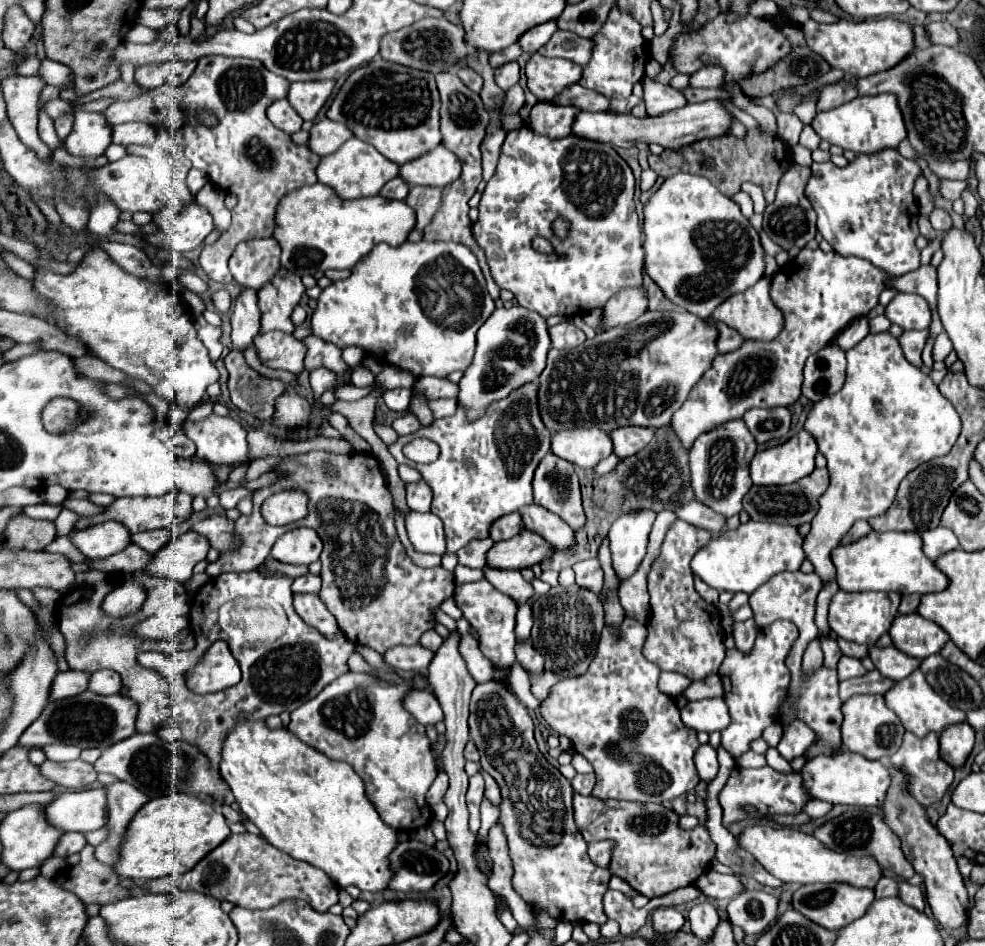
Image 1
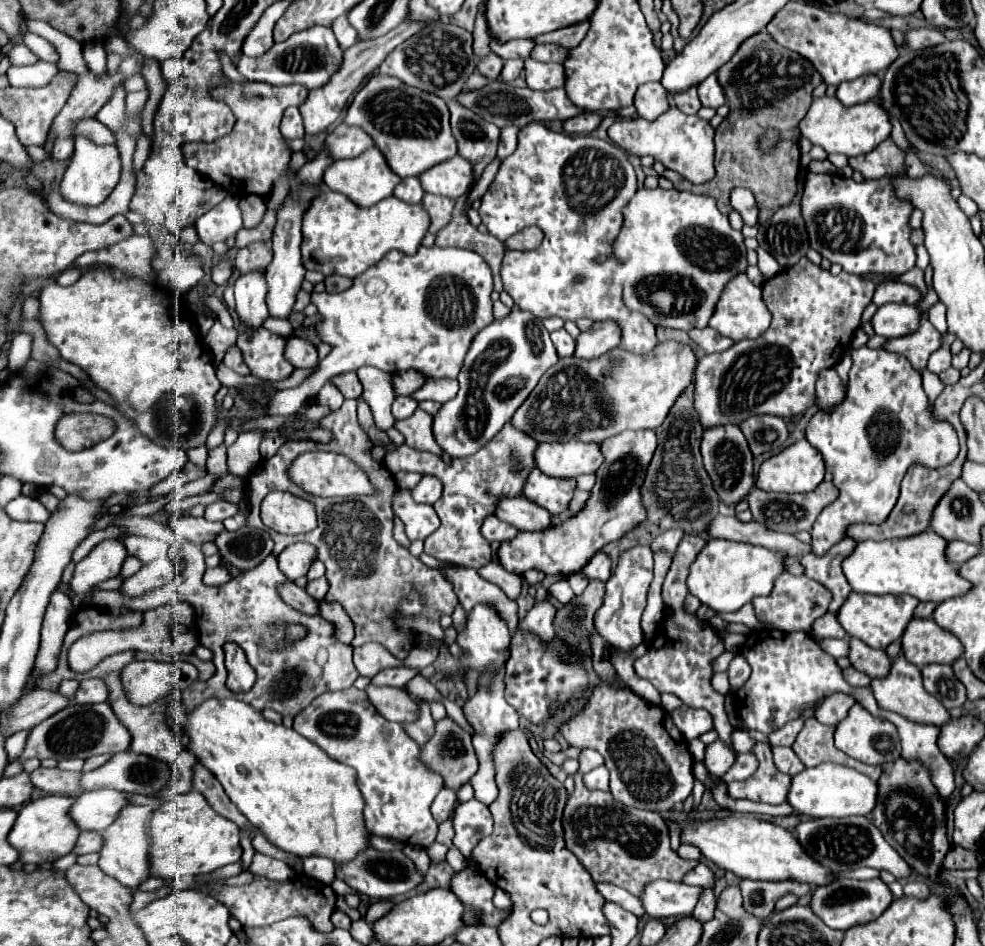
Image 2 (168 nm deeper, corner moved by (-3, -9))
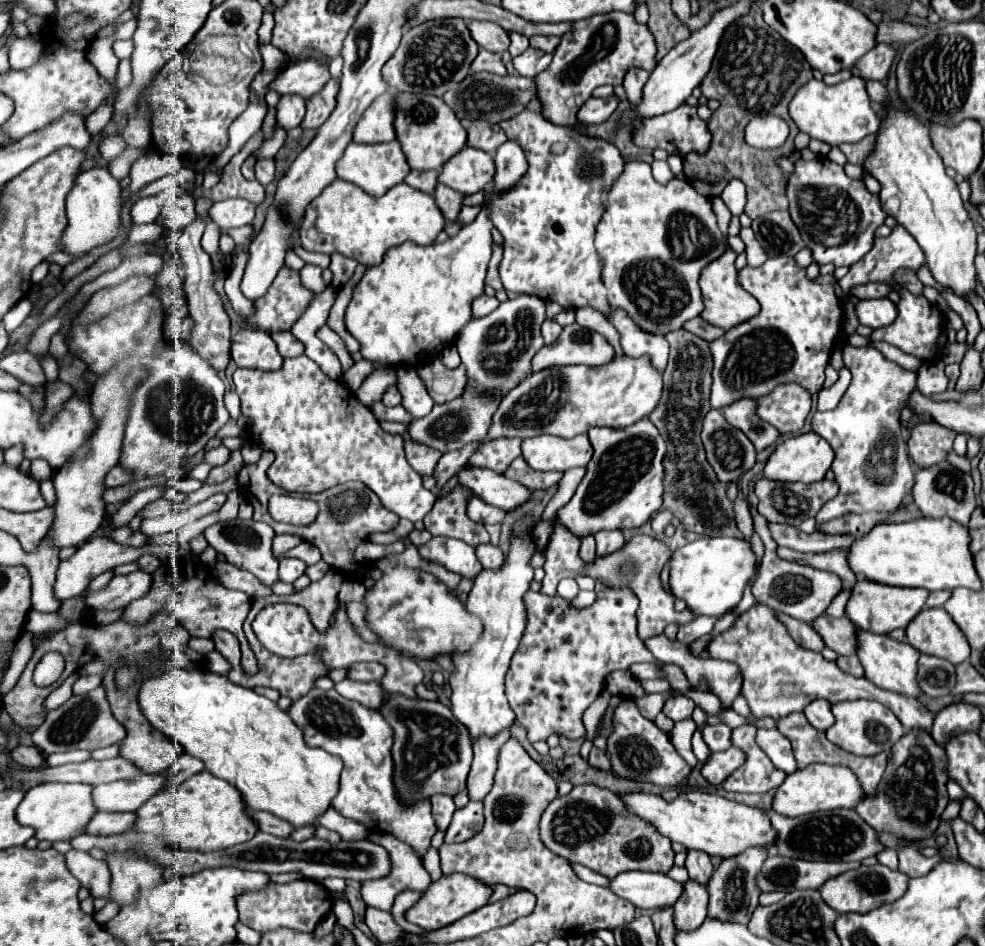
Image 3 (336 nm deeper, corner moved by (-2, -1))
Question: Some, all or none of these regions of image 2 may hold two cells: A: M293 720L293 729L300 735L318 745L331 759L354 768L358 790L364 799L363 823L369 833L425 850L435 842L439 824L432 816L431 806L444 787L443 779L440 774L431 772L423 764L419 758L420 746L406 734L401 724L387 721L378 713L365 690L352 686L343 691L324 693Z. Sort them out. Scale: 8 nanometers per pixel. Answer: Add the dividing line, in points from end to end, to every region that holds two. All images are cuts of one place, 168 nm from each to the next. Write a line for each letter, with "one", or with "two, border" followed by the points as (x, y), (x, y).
A: one

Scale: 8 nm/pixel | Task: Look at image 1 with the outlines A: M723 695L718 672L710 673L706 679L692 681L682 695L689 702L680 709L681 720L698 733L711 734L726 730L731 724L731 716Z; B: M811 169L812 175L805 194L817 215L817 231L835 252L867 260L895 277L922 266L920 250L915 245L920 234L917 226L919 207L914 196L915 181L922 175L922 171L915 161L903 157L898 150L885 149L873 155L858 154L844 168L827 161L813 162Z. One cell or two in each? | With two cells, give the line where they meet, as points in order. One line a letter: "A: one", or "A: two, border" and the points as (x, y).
A: two, border (721, 697), (705, 699), (689, 701)
B: one

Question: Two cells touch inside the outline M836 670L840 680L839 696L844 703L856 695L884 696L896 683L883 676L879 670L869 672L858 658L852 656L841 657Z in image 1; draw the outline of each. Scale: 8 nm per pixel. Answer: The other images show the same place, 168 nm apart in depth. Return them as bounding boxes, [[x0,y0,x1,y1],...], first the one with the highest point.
[[837,656,867,681],[839,670,896,703]]

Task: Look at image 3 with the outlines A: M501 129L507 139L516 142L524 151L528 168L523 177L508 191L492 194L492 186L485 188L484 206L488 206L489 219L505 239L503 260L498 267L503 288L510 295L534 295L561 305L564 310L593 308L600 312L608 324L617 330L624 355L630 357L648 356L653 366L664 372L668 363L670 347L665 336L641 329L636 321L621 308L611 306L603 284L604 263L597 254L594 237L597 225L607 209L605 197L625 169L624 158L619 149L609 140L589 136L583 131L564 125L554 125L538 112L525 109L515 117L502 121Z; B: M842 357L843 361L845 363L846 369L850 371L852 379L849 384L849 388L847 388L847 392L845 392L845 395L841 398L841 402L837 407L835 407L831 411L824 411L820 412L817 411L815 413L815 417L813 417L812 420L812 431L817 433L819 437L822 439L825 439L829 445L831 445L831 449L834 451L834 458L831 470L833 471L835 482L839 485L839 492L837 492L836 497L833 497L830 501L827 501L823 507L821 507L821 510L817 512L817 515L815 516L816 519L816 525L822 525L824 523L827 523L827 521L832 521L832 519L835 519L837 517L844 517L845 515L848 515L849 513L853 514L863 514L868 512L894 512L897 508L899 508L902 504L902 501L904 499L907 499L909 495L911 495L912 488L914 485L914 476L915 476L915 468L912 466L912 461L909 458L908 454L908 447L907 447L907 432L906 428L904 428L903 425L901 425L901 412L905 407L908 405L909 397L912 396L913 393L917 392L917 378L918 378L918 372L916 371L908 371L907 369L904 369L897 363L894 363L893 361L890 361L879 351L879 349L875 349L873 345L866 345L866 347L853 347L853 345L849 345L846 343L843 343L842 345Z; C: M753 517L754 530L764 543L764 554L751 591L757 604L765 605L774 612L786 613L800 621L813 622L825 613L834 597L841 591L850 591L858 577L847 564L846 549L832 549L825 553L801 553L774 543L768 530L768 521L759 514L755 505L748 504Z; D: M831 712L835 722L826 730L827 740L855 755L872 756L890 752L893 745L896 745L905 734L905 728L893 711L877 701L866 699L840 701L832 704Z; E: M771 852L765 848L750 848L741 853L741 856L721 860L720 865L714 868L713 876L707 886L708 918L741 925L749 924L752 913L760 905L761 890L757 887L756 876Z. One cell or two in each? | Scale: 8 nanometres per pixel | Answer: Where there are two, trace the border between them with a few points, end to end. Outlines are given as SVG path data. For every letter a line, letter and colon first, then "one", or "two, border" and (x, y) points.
A: one
B: one
C: two, border (778, 546), (776, 552), (786, 560), (829, 570), (836, 574), (841, 581), (842, 590)
D: one
E: one

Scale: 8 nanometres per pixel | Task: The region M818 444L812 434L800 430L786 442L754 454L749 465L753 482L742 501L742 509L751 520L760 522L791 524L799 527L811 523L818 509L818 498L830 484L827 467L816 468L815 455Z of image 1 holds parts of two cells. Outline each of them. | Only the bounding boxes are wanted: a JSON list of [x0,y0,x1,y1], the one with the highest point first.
[[749,430,818,486],[742,467,830,527]]

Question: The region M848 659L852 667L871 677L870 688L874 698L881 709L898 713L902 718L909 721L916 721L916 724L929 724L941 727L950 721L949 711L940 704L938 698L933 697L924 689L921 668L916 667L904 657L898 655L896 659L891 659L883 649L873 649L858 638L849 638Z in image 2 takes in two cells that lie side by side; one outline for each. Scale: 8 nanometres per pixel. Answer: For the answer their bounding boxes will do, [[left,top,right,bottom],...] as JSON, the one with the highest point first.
[[848,638,892,679],[870,654,951,727]]

